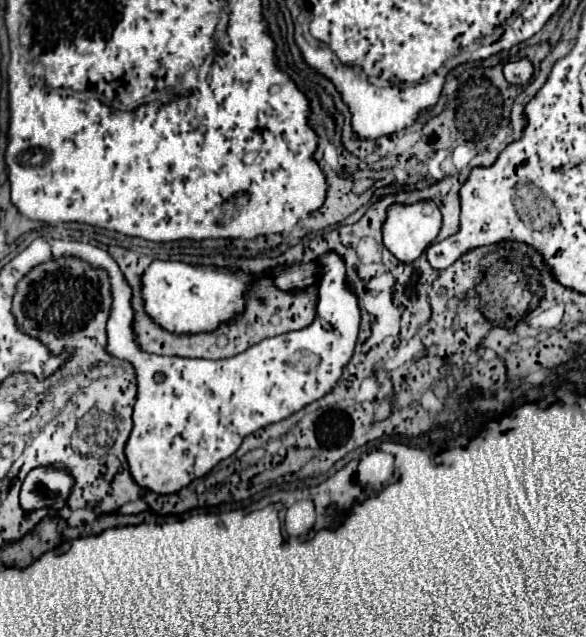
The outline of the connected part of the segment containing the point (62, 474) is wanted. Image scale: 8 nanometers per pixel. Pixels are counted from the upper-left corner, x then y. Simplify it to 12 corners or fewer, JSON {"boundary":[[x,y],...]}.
{"boundary":[[34,468],[22,482],[24,512],[62,508],[74,480],[66,470]]}

